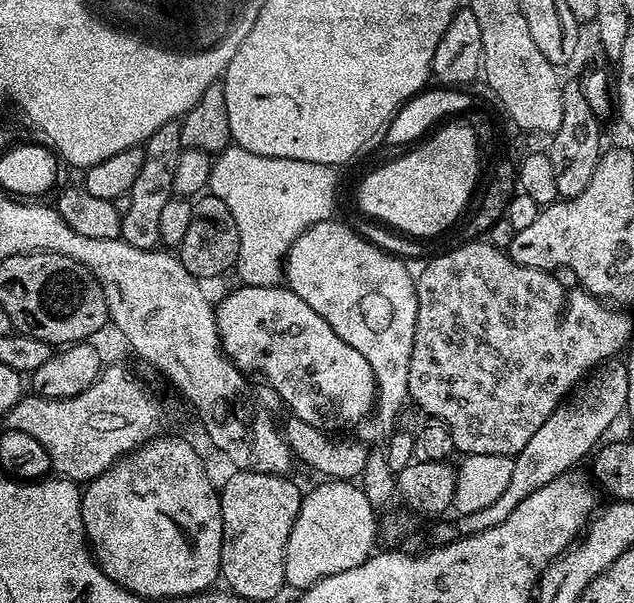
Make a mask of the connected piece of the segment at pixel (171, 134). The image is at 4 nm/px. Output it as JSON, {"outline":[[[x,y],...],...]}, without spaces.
{"outline":[[[180,121],[162,123],[154,135],[145,141],[143,146],[144,158],[142,159],[142,171],[138,171],[138,179],[134,179],[134,187],[128,192],[130,208],[120,219],[120,240],[130,243],[130,247],[142,247],[143,249],[156,249],[161,244],[158,235],[158,218],[162,215],[162,207],[174,196],[172,184],[174,183],[174,171],[178,164],[178,155],[181,151]]]}

